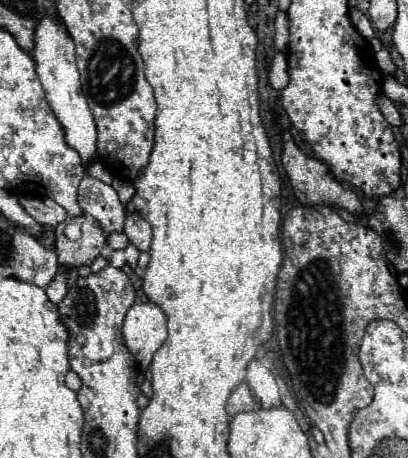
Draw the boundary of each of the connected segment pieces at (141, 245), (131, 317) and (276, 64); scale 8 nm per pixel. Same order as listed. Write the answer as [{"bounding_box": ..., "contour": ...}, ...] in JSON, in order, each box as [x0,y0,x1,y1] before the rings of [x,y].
[{"bounding_box":[123,211,153,251],"contour":[[[127,211],[127,219],[125,219],[125,229],[123,229],[123,233],[129,237],[129,241],[131,241],[139,251],[147,251],[147,249],[149,249],[153,229],[151,229],[149,221],[145,221],[145,219],[141,217],[141,213]]]},{"bounding_box":[123,303,167,371],"contour":[[[135,303],[123,323],[123,339],[141,371],[147,371],[155,351],[167,337],[165,313],[153,303]]]},{"bounding_box":[269,51,289,89],"contour":[[[277,51],[273,61],[271,61],[269,83],[271,83],[273,89],[283,89],[289,83],[289,77],[287,77],[287,55],[283,51]]]}]

